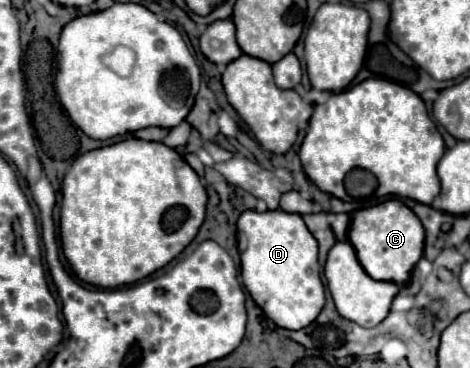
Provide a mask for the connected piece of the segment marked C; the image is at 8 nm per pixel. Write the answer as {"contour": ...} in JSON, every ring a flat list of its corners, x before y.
{"contour":[[389,199,369,209,355,211,351,215,349,241,359,255,363,269,379,281,391,281,397,285,411,283,411,271,417,261,423,257,425,247,425,229,417,215,397,199]]}

